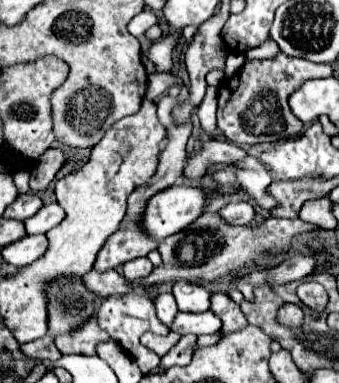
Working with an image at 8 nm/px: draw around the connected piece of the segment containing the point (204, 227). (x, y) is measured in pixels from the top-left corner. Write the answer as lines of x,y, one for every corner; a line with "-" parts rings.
203,214
187,226
185,232
173,234
165,240
159,242
159,254
163,258
163,264
153,270
149,278
145,278
145,284
157,286
163,282
175,282
175,280
187,280
187,282
197,282
197,280
217,280
225,274
237,274
245,270
249,262
255,262
259,256
271,252
271,254
281,254
287,252
289,240
295,234
301,232
313,232
319,230
315,224
307,224
301,218
287,220
287,218
269,218
261,226
247,228
247,226
229,226
227,222
221,222
219,214

